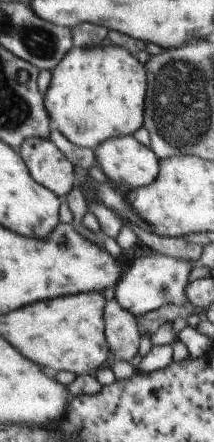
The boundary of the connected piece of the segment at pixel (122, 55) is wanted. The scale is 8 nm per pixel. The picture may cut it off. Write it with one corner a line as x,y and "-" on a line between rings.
116,46
74,48
51,70
43,107
52,124
76,147
92,149
103,140
136,132
143,123
146,73
126,50

